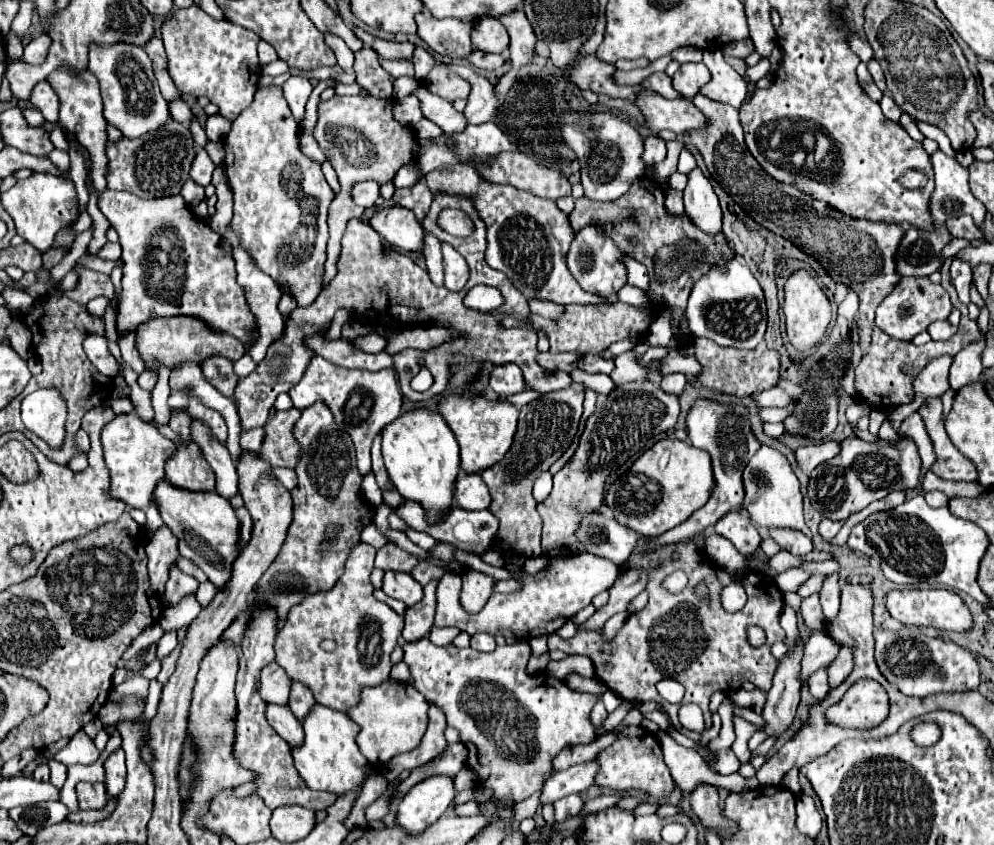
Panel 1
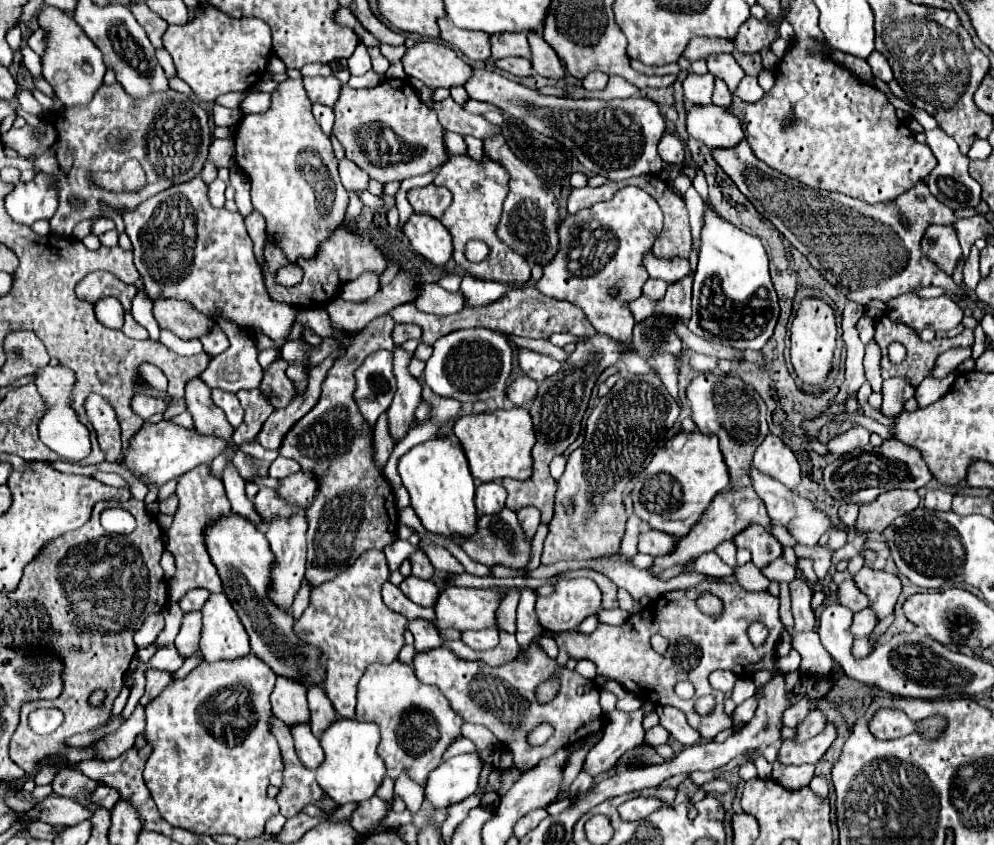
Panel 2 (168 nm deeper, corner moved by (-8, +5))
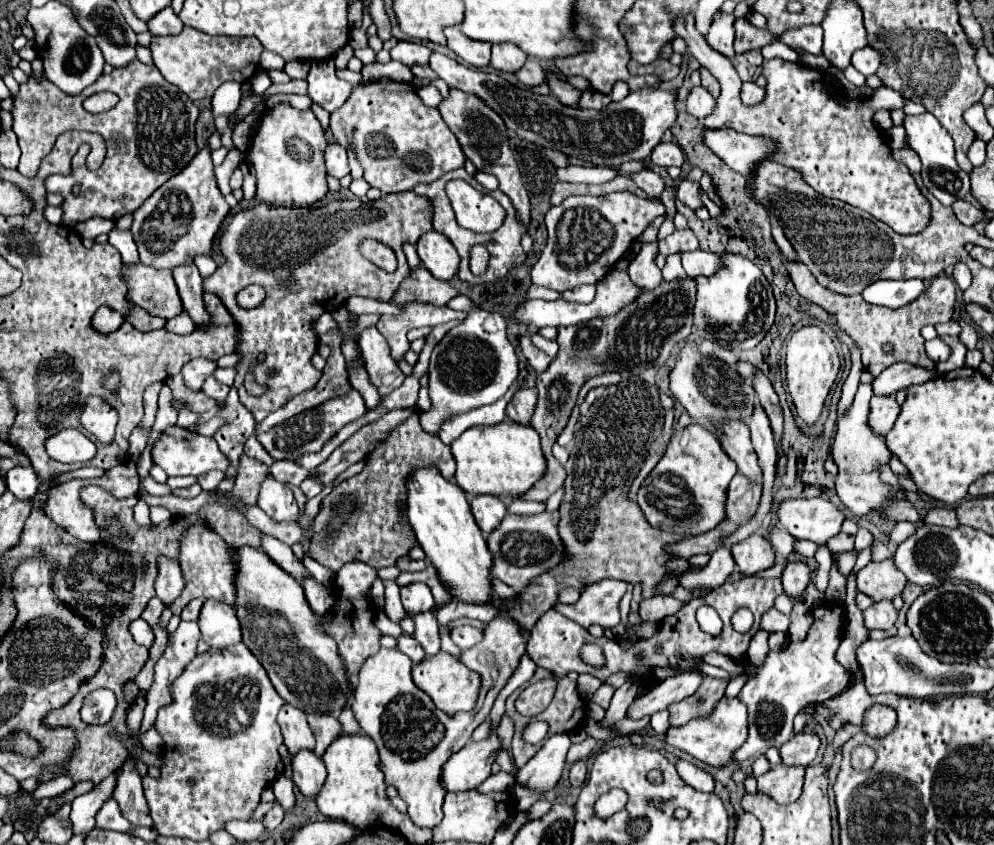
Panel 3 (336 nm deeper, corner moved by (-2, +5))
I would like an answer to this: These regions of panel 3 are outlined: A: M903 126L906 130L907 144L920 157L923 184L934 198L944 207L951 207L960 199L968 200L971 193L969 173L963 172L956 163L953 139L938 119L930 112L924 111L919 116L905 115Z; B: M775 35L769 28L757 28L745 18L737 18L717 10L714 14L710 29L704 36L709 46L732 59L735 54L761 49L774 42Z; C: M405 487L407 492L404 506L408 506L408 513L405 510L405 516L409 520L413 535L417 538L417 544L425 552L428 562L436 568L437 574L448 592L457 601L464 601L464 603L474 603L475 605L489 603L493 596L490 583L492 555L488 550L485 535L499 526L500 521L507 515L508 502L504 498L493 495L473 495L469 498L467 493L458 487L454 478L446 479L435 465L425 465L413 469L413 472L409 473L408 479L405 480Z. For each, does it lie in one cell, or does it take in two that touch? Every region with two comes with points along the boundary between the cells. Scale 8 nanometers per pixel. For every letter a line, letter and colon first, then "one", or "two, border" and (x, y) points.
A: one
B: two, border (737, 18), (733, 23), (734, 39), (732, 47), (735, 53)
C: two, border (470, 498), (468, 503), (473, 520), (484, 535)

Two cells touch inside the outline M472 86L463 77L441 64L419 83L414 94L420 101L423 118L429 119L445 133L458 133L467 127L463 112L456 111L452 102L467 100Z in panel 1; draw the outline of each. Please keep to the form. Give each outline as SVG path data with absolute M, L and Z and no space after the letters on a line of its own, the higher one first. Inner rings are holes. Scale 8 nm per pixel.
M444 64L432 68L432 71L422 82L430 92L450 102L457 99L467 100L472 90L469 81L458 76L458 74L454 74Z
M420 82L414 94L420 101L423 118L429 119L445 133L458 133L467 127L467 121L463 112L456 111L452 102L439 97Z

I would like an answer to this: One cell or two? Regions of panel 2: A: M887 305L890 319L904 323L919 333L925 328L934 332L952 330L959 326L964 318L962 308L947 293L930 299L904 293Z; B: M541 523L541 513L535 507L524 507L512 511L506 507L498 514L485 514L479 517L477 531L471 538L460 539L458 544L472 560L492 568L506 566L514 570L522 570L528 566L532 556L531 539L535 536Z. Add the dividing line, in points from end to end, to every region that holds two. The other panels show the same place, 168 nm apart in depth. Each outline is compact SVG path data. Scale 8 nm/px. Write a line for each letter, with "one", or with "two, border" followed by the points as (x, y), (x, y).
A: one
B: two, border (516, 511), (517, 520), (523, 532), (530, 539)

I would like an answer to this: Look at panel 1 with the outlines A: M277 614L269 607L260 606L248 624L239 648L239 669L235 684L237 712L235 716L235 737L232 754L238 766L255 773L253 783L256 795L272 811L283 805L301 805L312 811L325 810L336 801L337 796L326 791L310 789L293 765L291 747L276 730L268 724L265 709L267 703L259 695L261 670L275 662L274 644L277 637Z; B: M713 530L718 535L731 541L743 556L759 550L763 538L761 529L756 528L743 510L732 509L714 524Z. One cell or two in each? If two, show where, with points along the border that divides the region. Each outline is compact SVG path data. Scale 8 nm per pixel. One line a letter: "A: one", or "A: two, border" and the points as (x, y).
A: one
B: one

